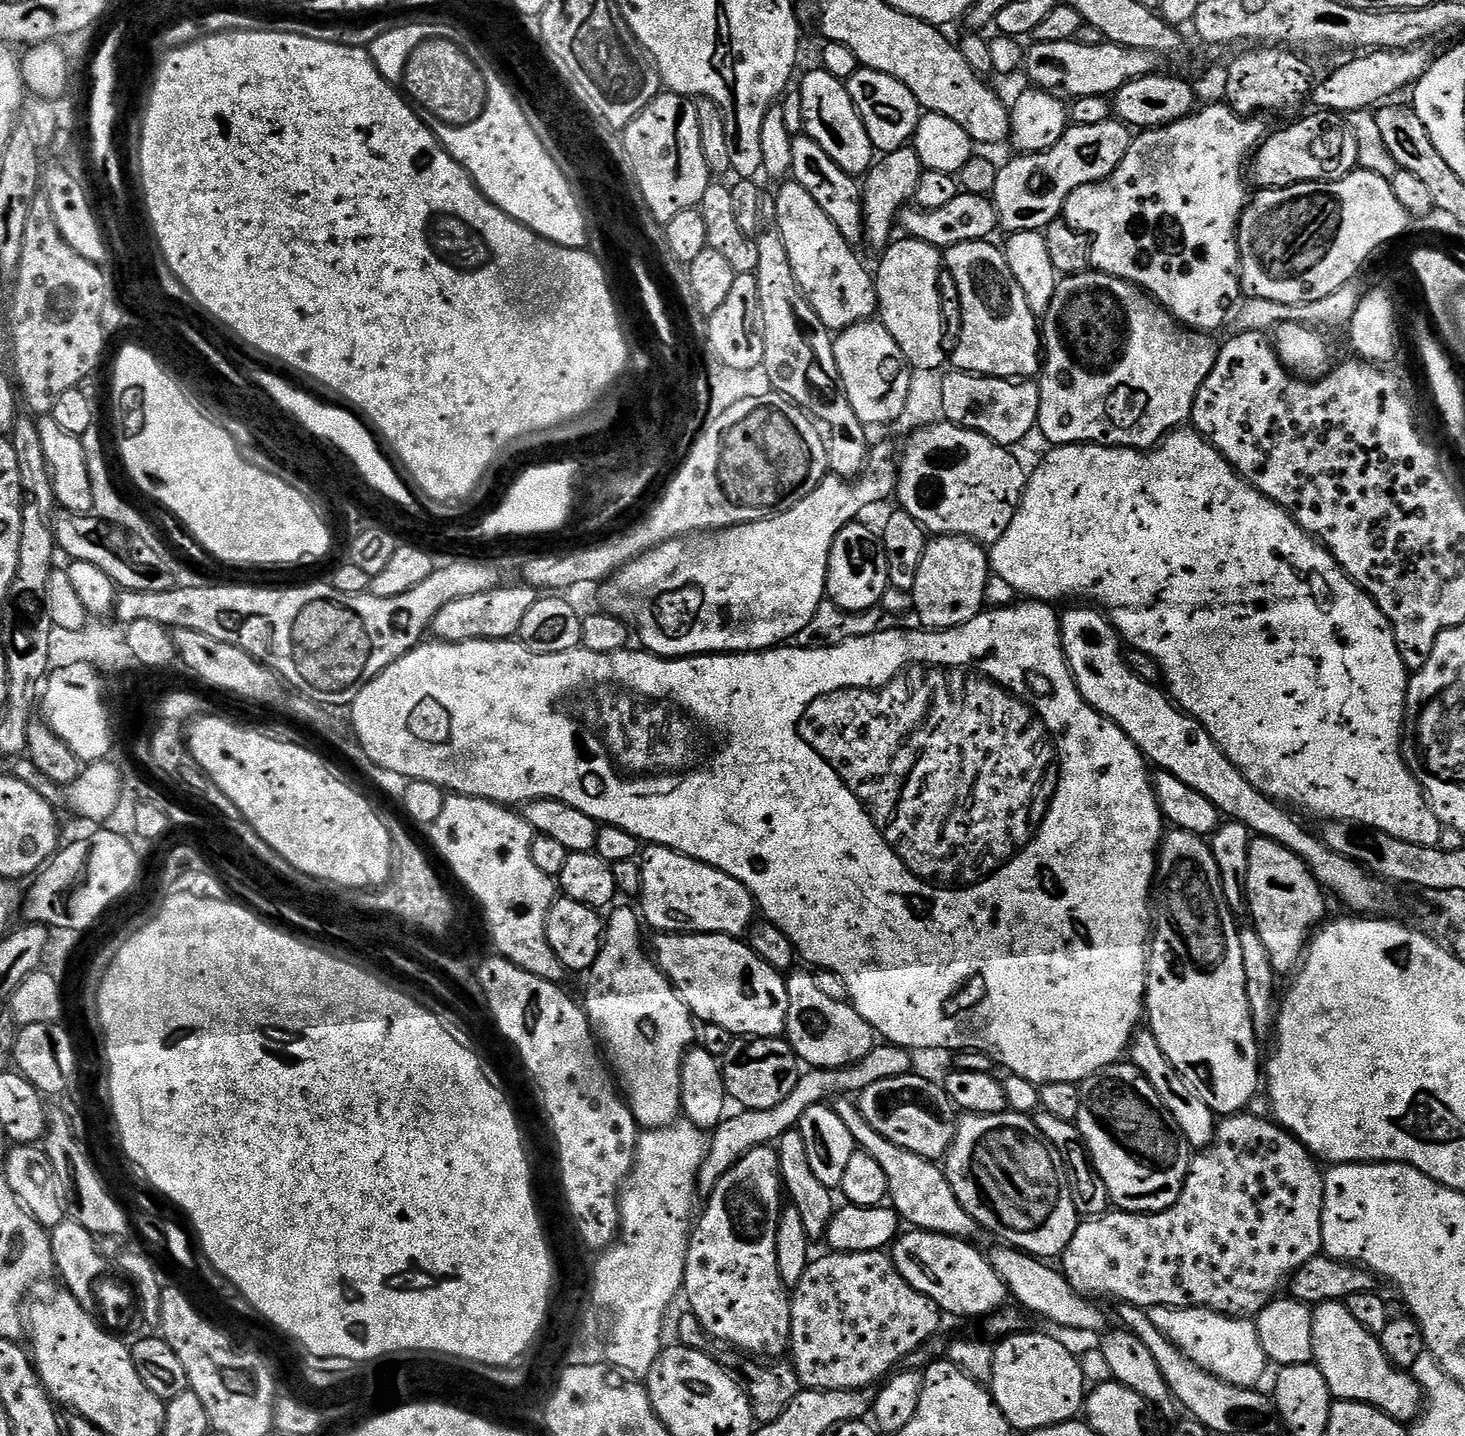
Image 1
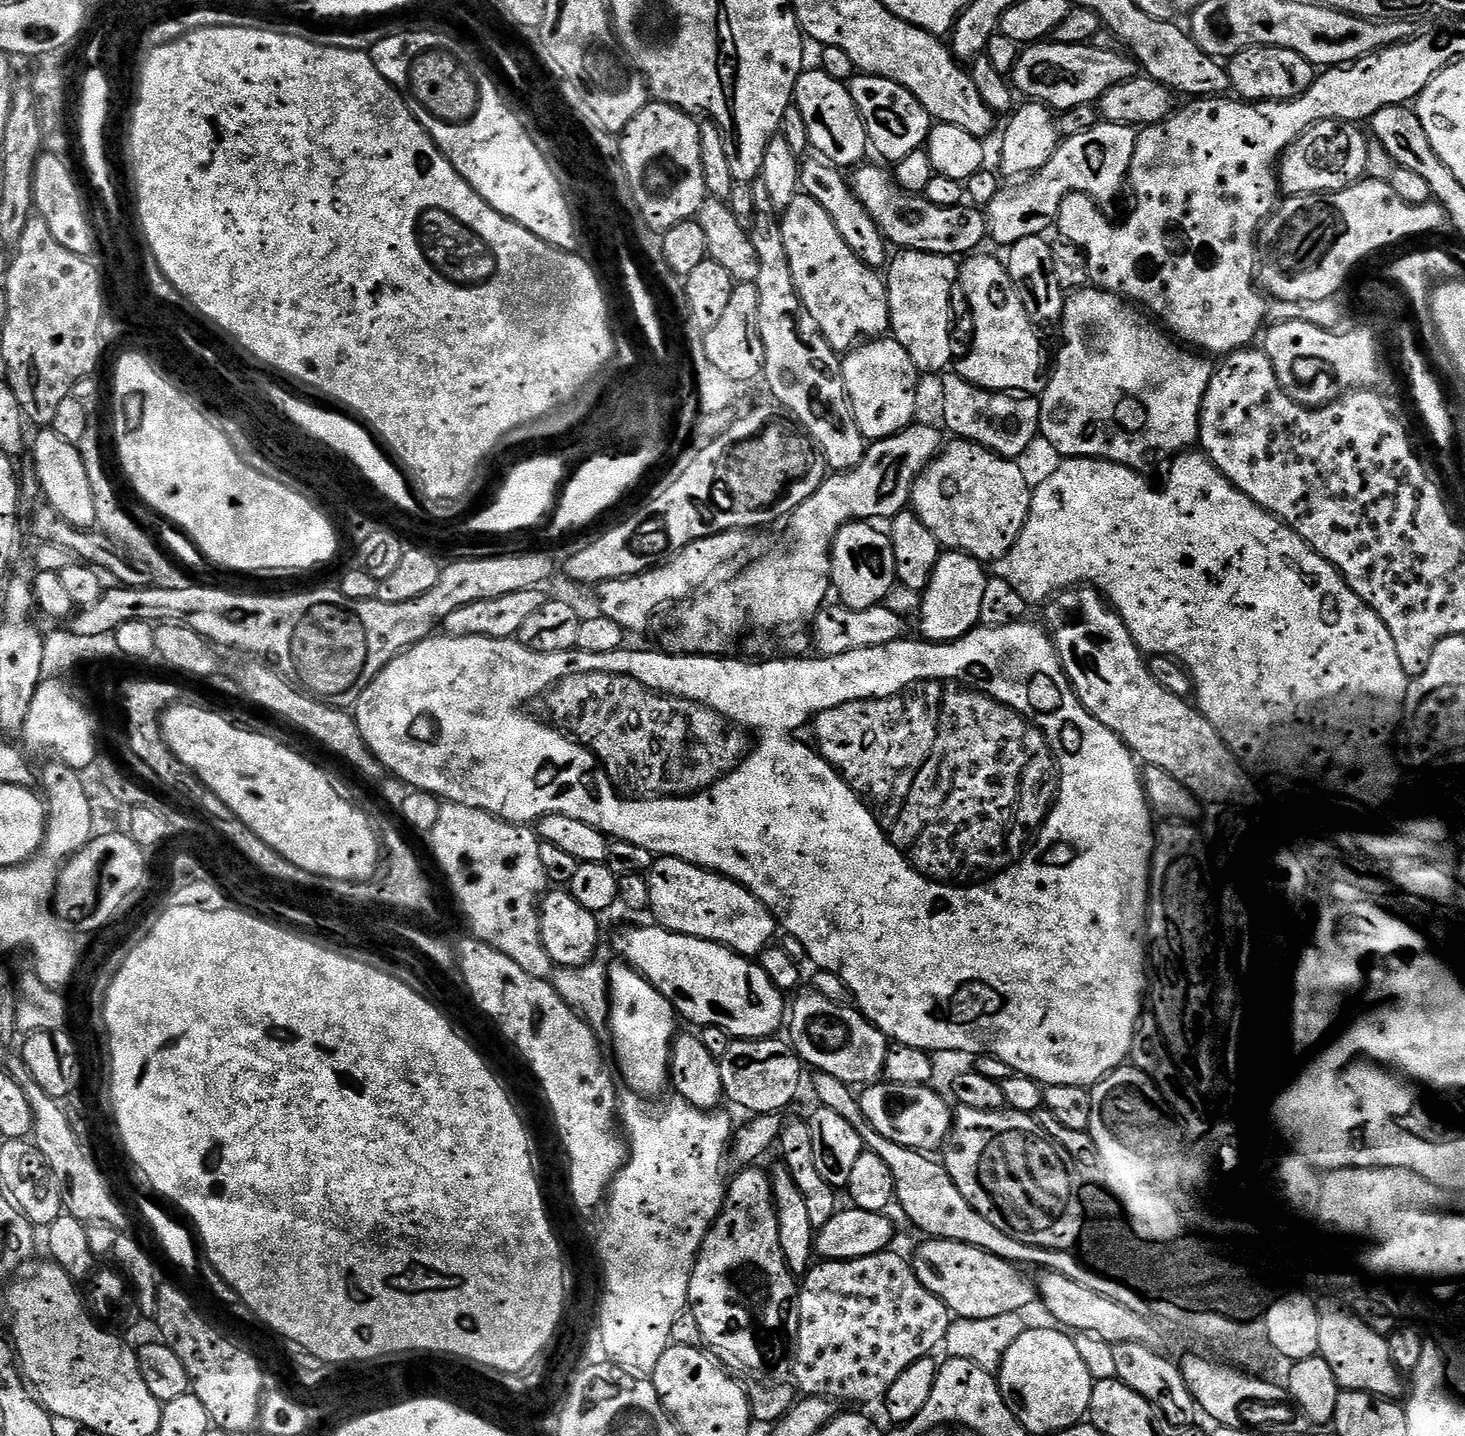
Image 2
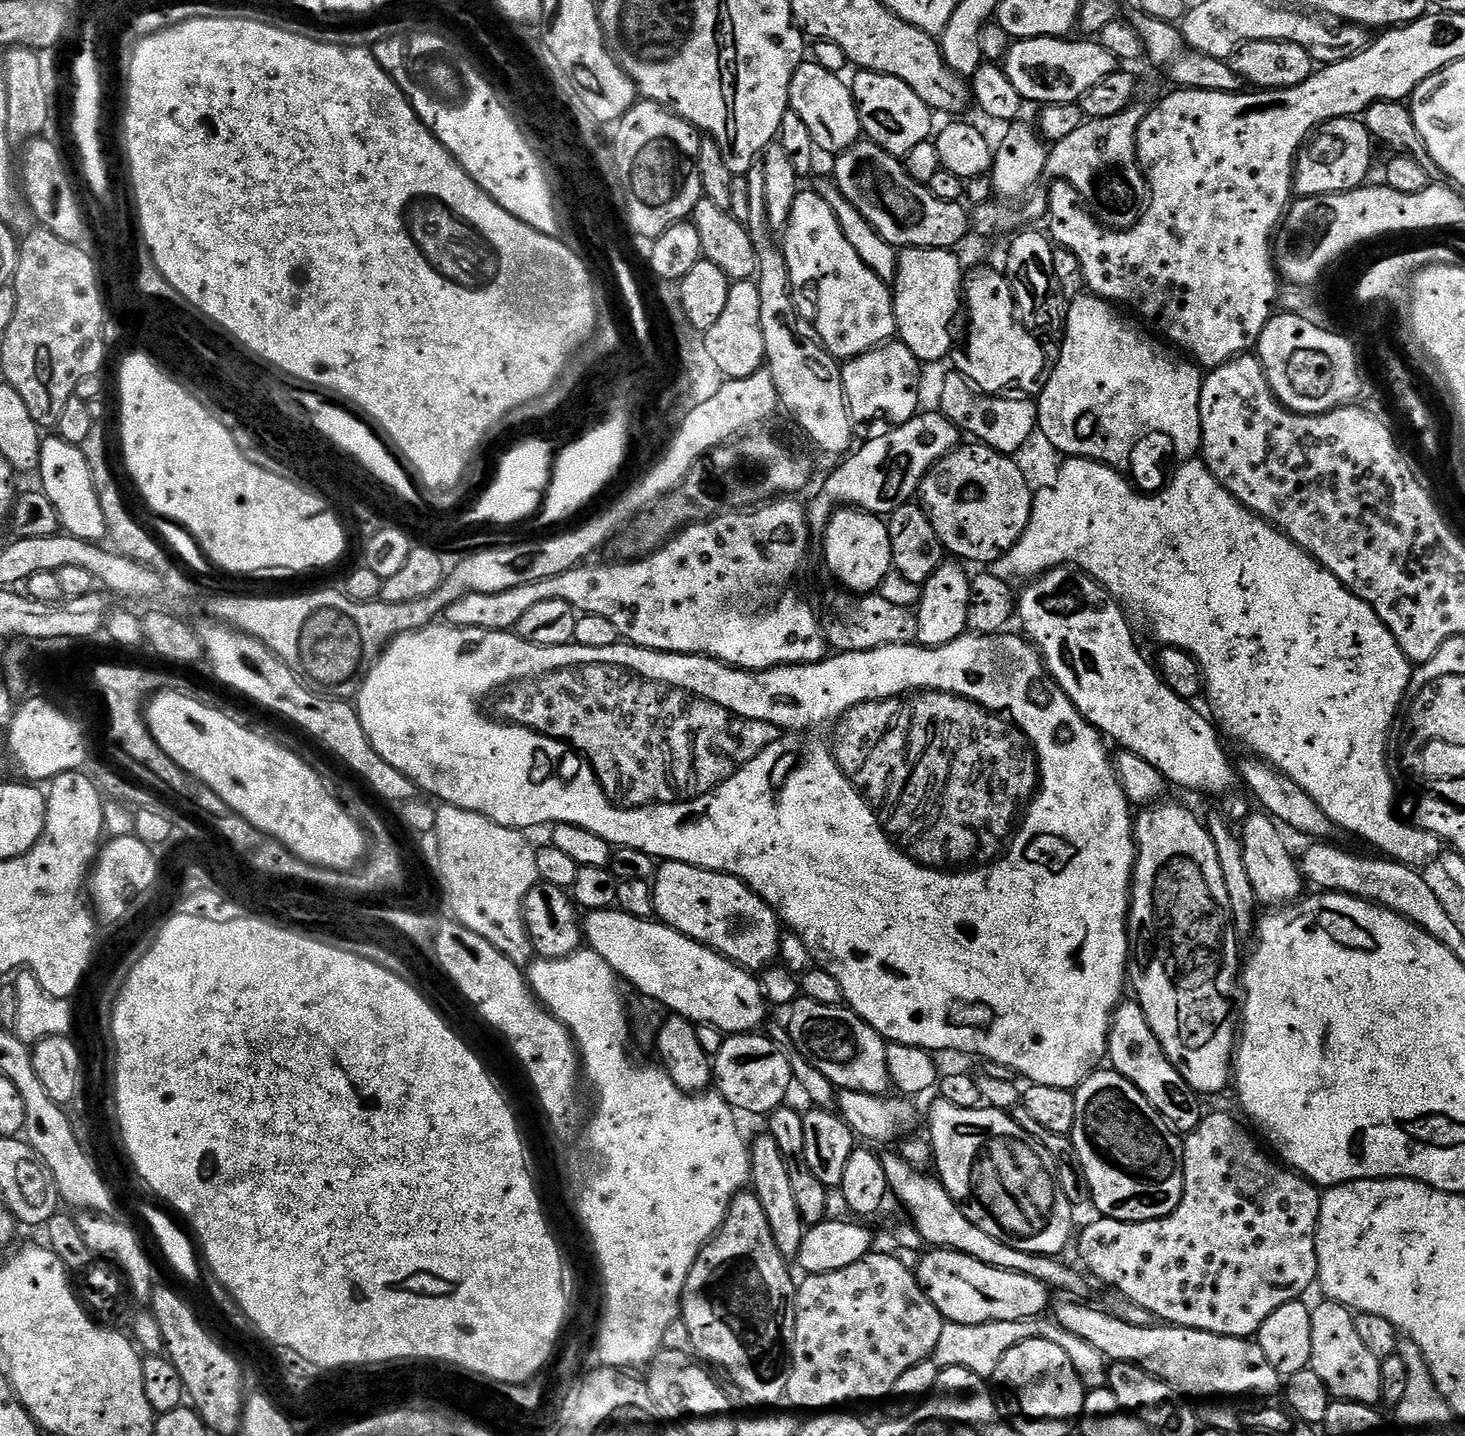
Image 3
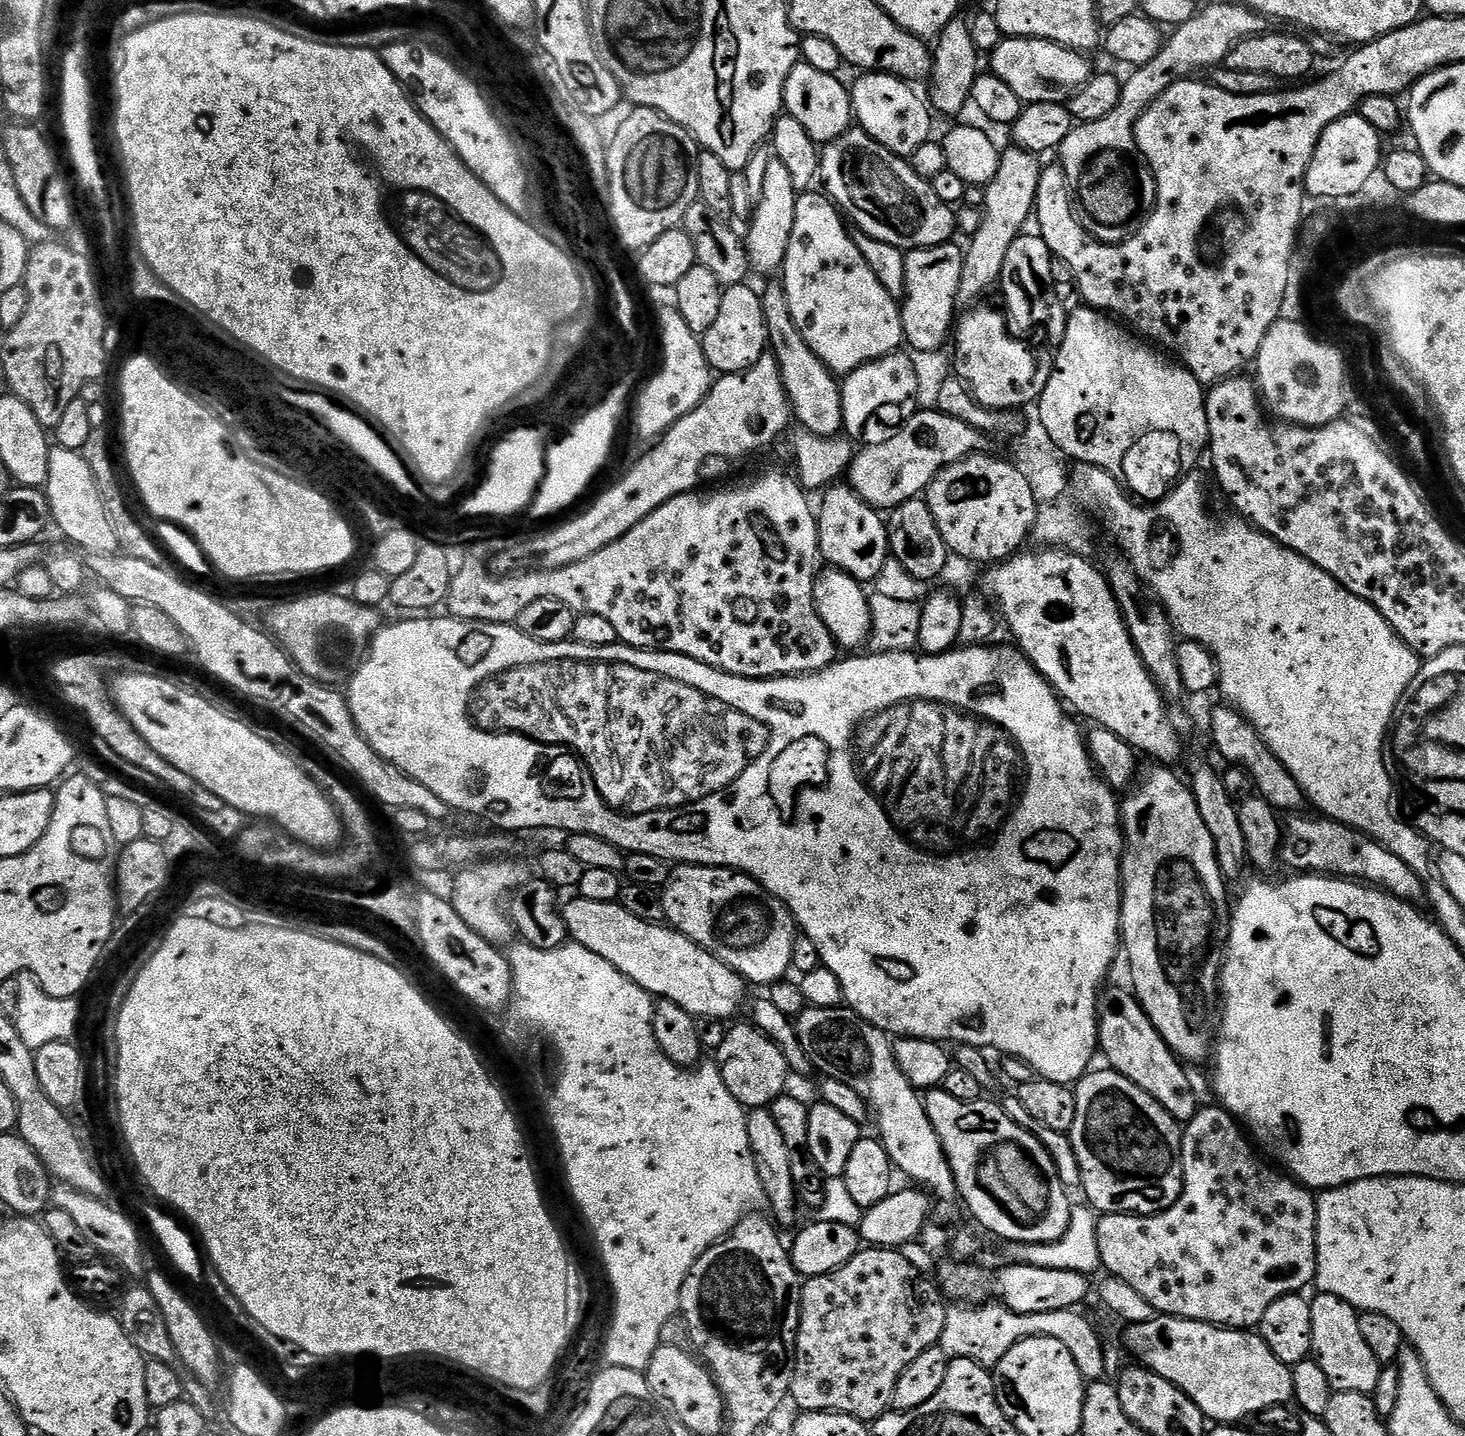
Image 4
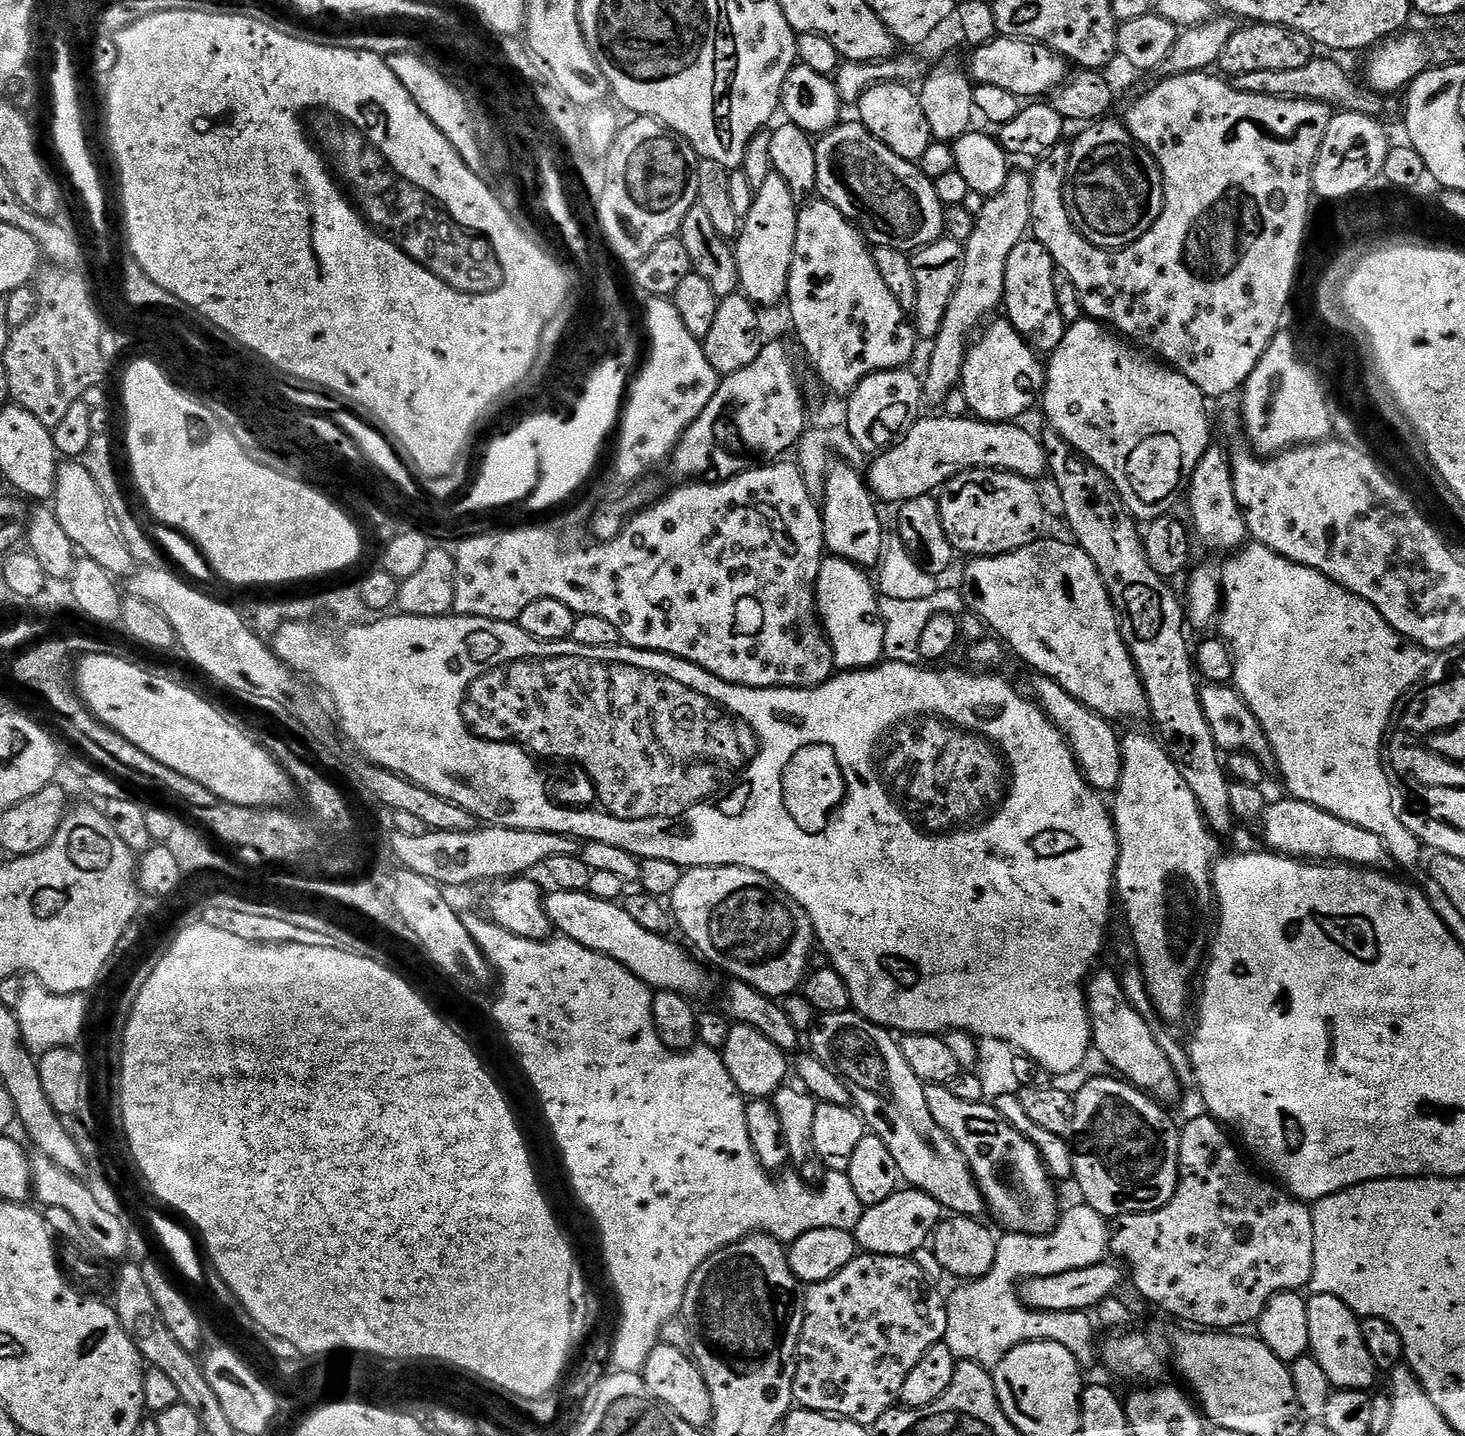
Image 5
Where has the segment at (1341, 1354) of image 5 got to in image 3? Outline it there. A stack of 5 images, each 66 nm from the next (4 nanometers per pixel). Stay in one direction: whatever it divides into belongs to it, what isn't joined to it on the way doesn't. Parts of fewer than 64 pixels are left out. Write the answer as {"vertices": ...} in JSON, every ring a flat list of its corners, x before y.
{"vertices":[[1325,1299,1323,1303,1312,1308,1312,1371,1322,1378,1329,1397,1375,1405,1382,1383,1381,1361,1368,1349,1366,1342,1362,1342,1362,1334,1358,1334,1356,1329,1355,1315,1334,1300]]}

